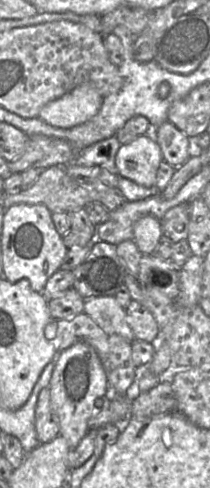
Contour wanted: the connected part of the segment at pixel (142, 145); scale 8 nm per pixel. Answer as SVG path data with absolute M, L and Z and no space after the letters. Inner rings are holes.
M153 129L147 135L137 137L128 144L122 144L115 156L117 175L129 179L134 183L152 187L156 185L156 175L160 163L163 161L162 152L159 144L153 137Z

